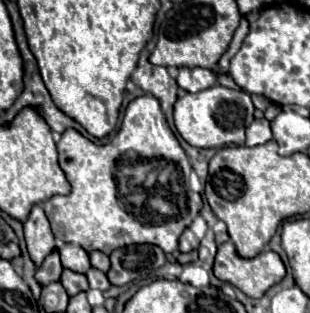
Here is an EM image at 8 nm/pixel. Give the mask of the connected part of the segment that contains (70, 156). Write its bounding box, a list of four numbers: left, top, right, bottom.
[44,94,202,254]

